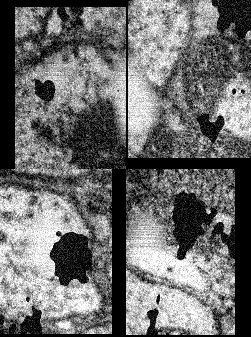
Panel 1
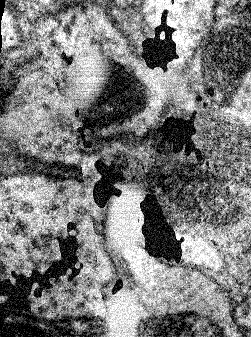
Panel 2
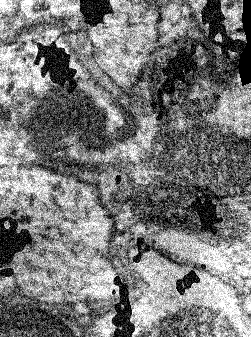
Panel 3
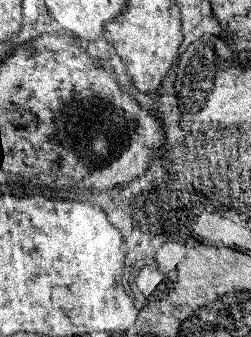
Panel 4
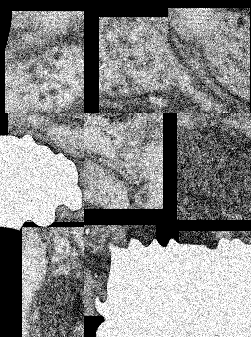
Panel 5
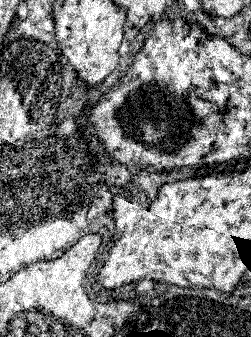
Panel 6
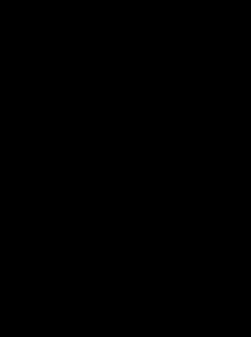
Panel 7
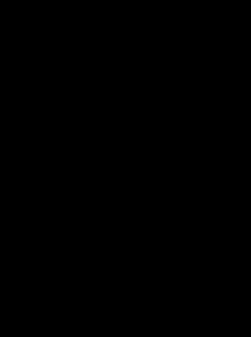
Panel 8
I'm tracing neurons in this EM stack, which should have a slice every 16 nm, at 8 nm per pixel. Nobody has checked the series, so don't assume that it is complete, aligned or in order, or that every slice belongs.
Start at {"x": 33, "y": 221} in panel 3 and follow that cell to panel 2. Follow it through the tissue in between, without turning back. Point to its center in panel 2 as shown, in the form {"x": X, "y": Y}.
{"x": 38, "y": 247}

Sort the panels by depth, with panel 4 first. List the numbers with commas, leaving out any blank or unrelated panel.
4, 6, 3, 1, 2, 5

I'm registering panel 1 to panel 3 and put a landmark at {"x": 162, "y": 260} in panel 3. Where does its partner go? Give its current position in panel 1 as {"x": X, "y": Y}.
{"x": 135, "y": 280}

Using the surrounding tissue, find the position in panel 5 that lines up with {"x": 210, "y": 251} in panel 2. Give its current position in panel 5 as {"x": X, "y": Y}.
{"x": 106, "y": 142}

